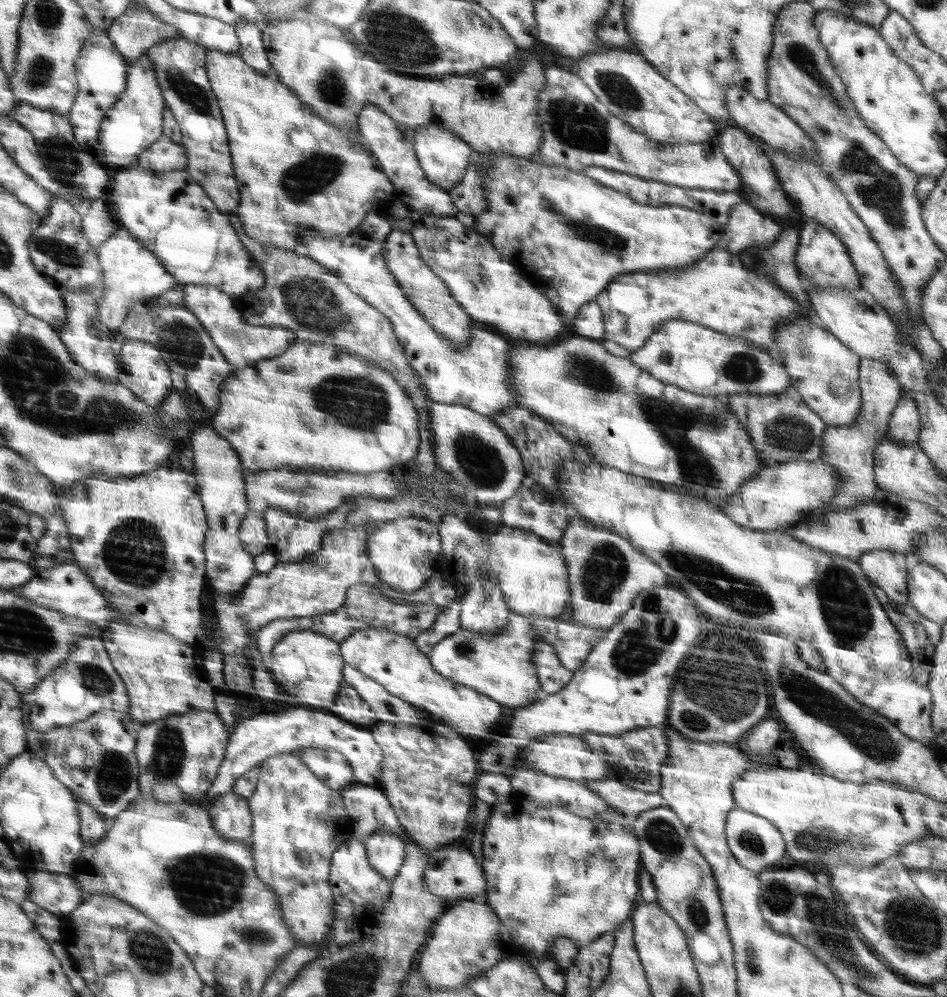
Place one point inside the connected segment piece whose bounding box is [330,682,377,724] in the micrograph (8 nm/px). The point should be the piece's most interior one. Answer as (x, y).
(350, 706)

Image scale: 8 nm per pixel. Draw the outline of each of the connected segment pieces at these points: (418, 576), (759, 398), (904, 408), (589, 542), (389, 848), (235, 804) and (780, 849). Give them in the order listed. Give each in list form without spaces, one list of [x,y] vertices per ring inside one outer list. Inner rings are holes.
[[[415,517],[374,524],[368,547],[370,563],[380,575],[384,589],[394,597],[422,589],[438,572],[445,558],[438,526]]]
[[[792,384],[780,394],[732,394],[726,397],[729,410],[741,419],[757,454],[768,464],[814,461],[821,458],[828,425],[813,411]]]
[[[902,395],[889,420],[889,436],[897,444],[917,442],[921,432],[920,410],[913,398]]]
[[[571,517],[559,546],[562,555],[566,554],[566,565],[570,566],[569,612],[565,618],[580,627],[602,629],[602,632],[612,629],[632,608],[634,599],[641,590],[650,589],[652,586],[664,586],[668,582],[665,571],[644,555],[640,548],[635,547],[633,542],[604,527],[586,524],[586,521],[577,517]]]
[[[388,830],[378,831],[364,840],[365,849],[374,870],[390,880],[397,876],[406,861],[405,842]]]
[[[230,791],[219,796],[210,806],[209,814],[214,830],[224,838],[243,840],[253,834],[252,811],[248,798],[242,798],[241,794]]]
[[[734,807],[726,821],[725,833],[728,835],[729,849],[733,851],[734,858],[746,867],[746,870],[764,872],[768,866],[784,858],[784,835],[769,820],[748,810]]]

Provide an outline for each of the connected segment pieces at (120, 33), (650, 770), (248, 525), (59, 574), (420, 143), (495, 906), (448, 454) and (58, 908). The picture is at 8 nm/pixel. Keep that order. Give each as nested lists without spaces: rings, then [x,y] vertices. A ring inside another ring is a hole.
[[[140,5],[128,9],[106,34],[128,64],[134,64],[148,48],[162,44],[164,40],[182,38],[180,30],[160,21],[152,12],[144,11]]]
[[[642,727],[620,734],[584,733],[581,735],[586,744],[599,757],[602,757],[610,768],[608,777],[636,787],[644,792],[658,792],[661,786],[660,770],[669,756],[668,738],[662,727]]]
[[[250,510],[238,530],[237,537],[243,542],[245,552],[252,557],[266,553],[270,538],[262,514]]]
[[[74,562],[64,563],[64,565],[58,565],[54,569],[44,570],[42,574],[37,574],[28,584],[8,589],[8,591],[16,596],[33,600],[36,604],[53,608],[66,616],[83,618],[90,621],[90,623],[110,624],[112,621],[121,620],[119,614],[122,612],[117,612],[113,606],[110,606],[107,598],[100,594],[100,589],[93,585],[90,574]]]
[[[439,124],[418,126],[412,133],[412,139],[414,151],[417,152],[425,177],[445,191],[461,181],[469,168],[470,158],[475,154],[474,148],[470,147],[466,140],[458,138],[451,130]]]
[[[513,795],[510,800],[500,805],[492,805],[491,815],[485,822],[482,835],[482,856],[484,856],[483,866],[486,879],[485,900],[499,916],[506,930],[511,934],[511,940],[516,946],[520,946],[524,951],[524,956],[528,956],[534,963],[551,960],[549,950],[551,946],[562,937],[572,939],[578,948],[589,945],[596,941],[604,933],[614,932],[620,928],[620,924],[628,921],[628,916],[634,908],[634,902],[638,898],[638,881],[636,880],[636,858],[638,858],[638,872],[640,872],[641,846],[635,831],[625,829],[618,823],[603,821],[602,819],[582,818],[564,807],[541,807],[536,803],[526,800],[525,797]]]
[[[436,403],[429,406],[429,418],[432,418],[431,432],[436,446],[433,448],[433,455],[437,458],[439,469],[445,470],[450,478],[466,487],[469,496],[476,500],[477,504],[500,505],[517,494],[527,476],[521,453],[513,439],[491,417],[478,414],[478,411],[470,410],[466,406]]]
[[[29,869],[31,893],[29,899],[55,915],[66,917],[82,904],[83,892],[71,873],[53,873]]]

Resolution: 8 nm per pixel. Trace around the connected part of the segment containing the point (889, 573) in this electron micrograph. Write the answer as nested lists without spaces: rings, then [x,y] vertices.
[[[872,550],[859,558],[858,563],[868,580],[882,589],[894,604],[909,601],[906,556],[892,550]]]

